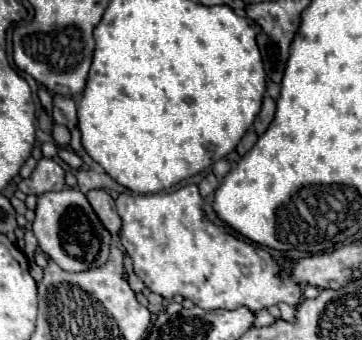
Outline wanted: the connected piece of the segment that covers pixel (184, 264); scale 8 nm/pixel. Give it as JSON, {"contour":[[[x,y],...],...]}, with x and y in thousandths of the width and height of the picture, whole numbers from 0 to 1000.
{"contour":[[[539,541],[456,571],[340,565],[318,600],[340,653],[334,718],[367,759],[367,800],[417,859],[456,882],[500,865],[572,918],[677,900],[710,924],[771,888],[826,900],[831,847],[809,824],[765,824],[765,800],[798,788],[804,771],[782,765],[765,776],[715,718],[693,718],[566,647],[555,571]]]}

